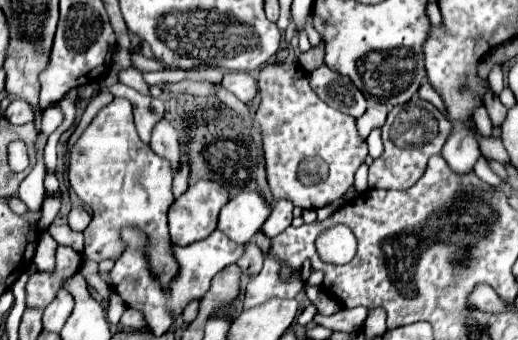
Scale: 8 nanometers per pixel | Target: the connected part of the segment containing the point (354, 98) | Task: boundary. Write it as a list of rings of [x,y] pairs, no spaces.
[[[326,64],[310,72],[310,86],[328,106],[344,114],[358,118],[366,112],[366,98],[362,92],[350,82],[350,78],[330,70]]]

